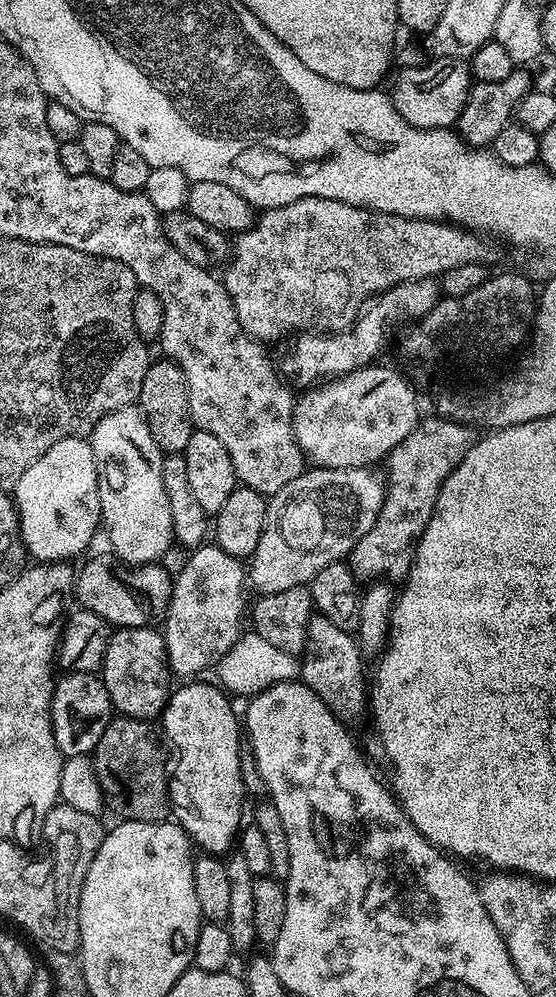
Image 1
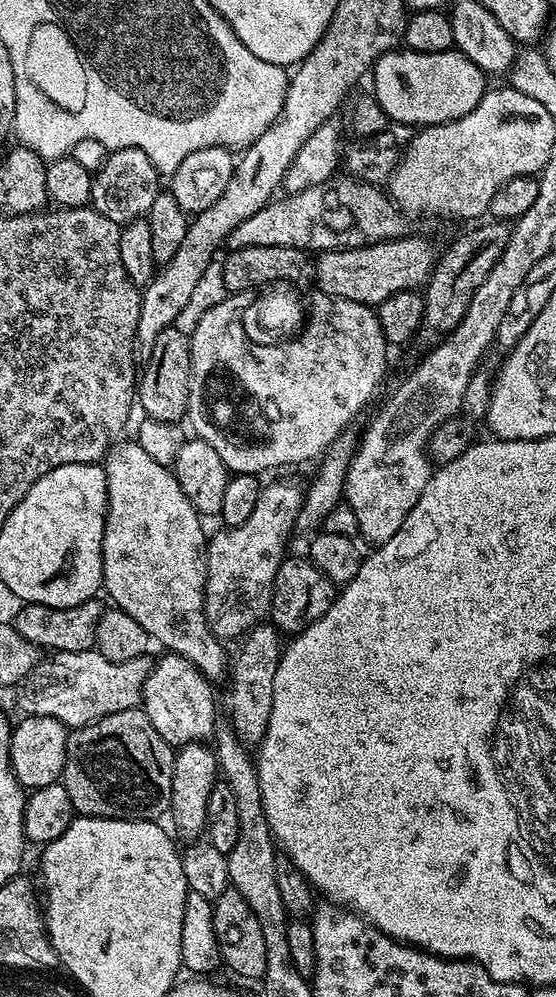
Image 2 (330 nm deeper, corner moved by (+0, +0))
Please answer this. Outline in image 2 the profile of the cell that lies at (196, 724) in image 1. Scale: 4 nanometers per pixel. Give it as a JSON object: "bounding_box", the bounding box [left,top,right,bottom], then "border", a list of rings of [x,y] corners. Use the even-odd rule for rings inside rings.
{"bounding_box":[142,654,218,746],"border":[[[164,654],[152,666],[152,673],[144,683],[142,707],[154,730],[162,734],[167,744],[183,746],[204,742],[215,733],[218,723],[213,685],[192,665],[192,661],[175,654]]]}

